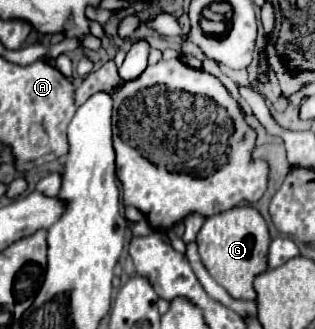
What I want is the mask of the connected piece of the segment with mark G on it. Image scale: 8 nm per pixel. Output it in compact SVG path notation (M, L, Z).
M251 206L219 212L207 218L201 230L197 232L199 256L205 268L235 300L255 300L257 298L253 290L253 278L267 270L269 244L271 244L271 238L269 238L267 224L263 216Z

